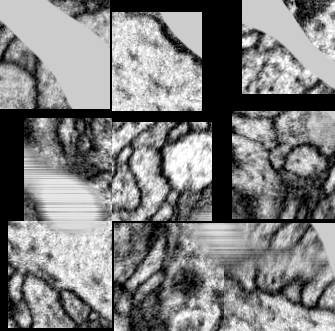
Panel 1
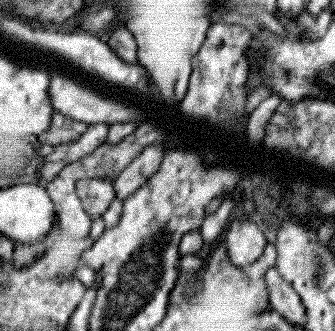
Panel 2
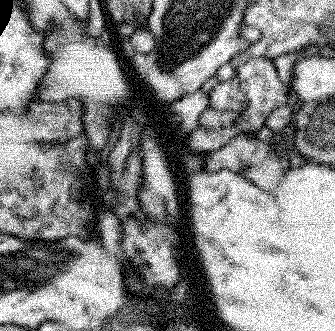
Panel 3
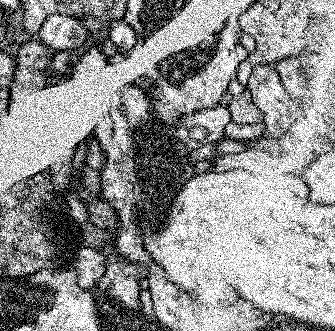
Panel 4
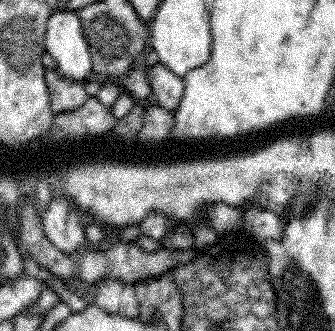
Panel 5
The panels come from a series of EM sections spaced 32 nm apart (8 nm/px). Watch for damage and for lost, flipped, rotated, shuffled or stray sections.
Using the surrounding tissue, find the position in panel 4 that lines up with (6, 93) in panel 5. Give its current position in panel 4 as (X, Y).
(290, 13)

